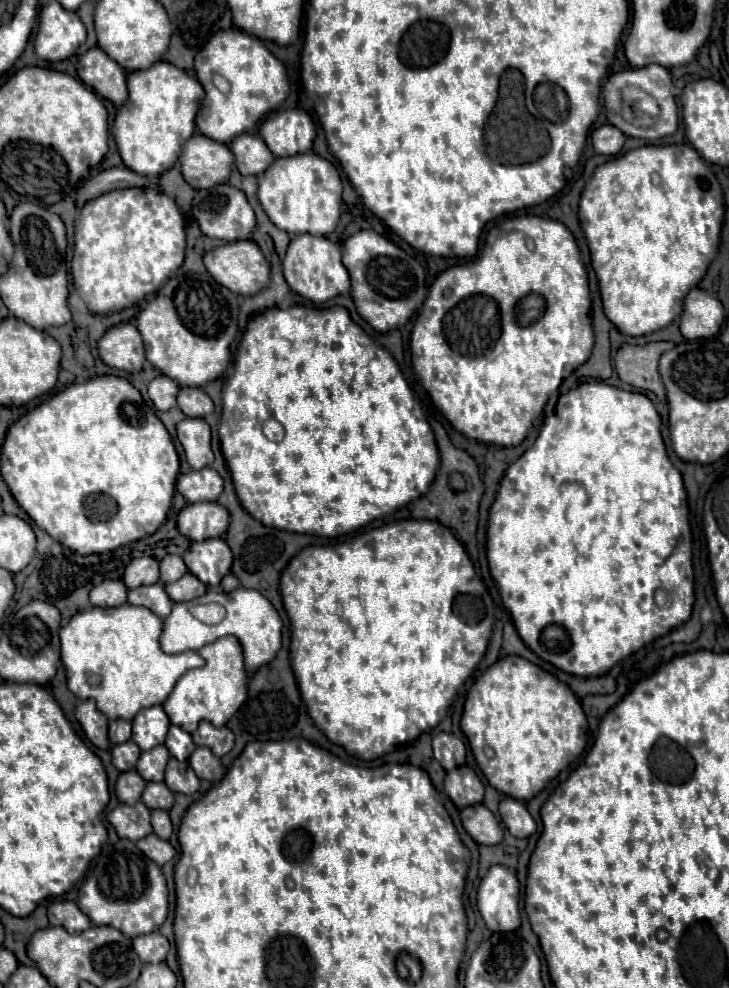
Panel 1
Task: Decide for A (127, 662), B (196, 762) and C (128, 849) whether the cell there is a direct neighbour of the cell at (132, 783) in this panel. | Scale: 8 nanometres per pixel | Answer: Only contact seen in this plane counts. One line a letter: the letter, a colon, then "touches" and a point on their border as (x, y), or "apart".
A: apart
B: apart
C: apart

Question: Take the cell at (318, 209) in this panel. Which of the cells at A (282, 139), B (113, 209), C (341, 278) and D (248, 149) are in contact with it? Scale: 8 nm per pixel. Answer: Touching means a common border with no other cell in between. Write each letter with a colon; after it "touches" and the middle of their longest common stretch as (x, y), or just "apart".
A: touches (294, 154)
B: apart
C: touches (310, 233)
D: touches (267, 167)

